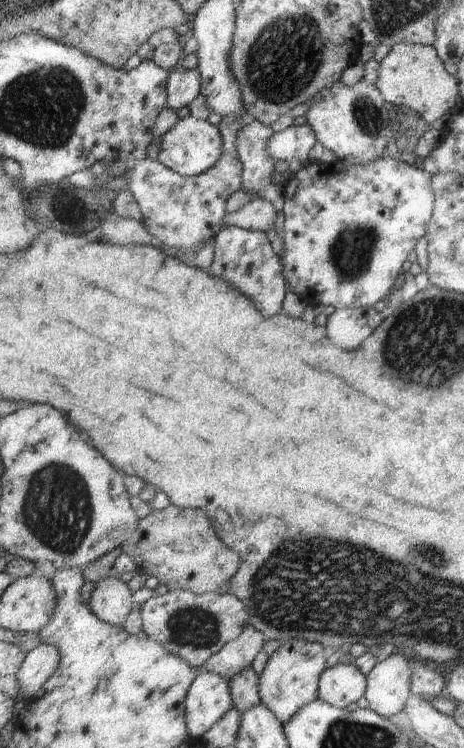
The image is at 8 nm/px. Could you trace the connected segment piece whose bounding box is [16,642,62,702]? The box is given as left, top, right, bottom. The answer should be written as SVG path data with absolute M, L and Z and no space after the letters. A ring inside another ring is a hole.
M41 643L26 653L21 670L16 674L20 682L20 698L31 700L59 668L62 656L54 644Z

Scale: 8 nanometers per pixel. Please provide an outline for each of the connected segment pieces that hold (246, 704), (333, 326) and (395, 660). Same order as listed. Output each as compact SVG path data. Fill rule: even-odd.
M247 667L229 680L234 708L240 713L247 712L251 707L262 702L258 687L259 677L253 668Z
M359 307L328 311L325 326L335 346L357 350L382 322L383 316L375 308Z
M389 655L367 675L366 700L368 706L385 718L404 712L412 695L413 669L411 656Z

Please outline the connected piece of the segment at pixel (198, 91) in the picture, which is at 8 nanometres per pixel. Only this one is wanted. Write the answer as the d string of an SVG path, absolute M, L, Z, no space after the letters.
M178 66L171 70L167 85L168 106L176 111L183 106L189 106L202 94L200 70L195 67L190 70Z

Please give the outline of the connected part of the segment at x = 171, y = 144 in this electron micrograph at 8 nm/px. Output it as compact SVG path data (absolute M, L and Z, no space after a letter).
M189 116L181 119L163 136L158 160L183 176L194 177L210 171L217 165L223 151L224 138L219 126Z

